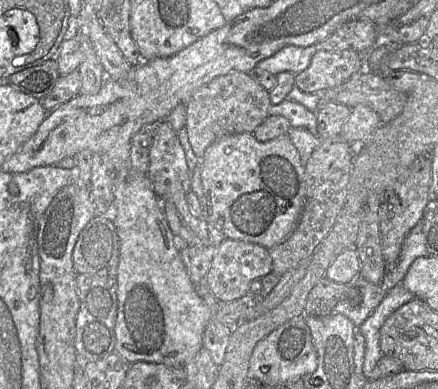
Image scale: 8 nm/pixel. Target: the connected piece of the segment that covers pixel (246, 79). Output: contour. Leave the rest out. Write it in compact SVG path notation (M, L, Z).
M233 71L200 87L187 102L186 113L187 136L196 157L202 159L207 147L220 137L253 133L269 116L270 105L269 92L248 73Z

